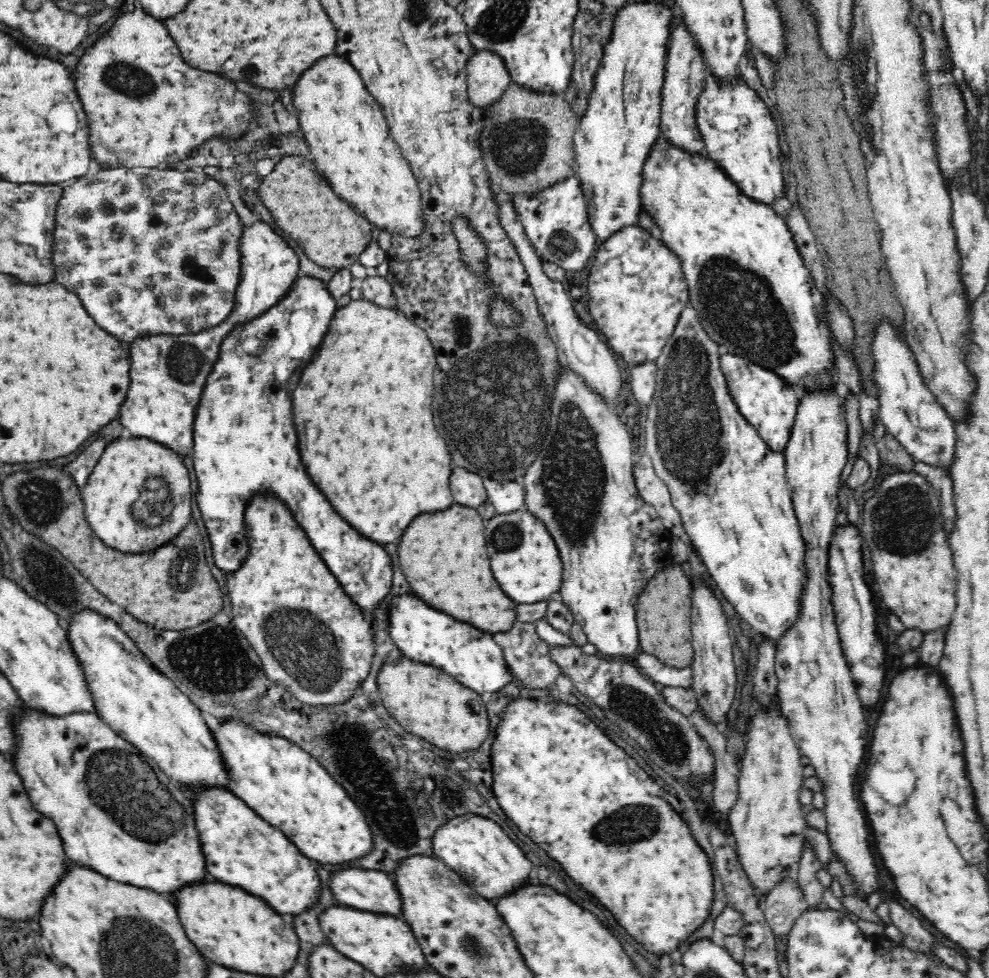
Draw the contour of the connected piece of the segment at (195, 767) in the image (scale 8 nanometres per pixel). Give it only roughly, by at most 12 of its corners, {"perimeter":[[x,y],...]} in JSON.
{"perimeter":[[116,619],[67,638],[95,713],[178,782],[226,786],[200,709]]}

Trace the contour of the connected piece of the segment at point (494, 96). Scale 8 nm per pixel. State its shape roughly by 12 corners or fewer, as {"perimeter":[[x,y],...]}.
{"perimeter":[[471,54],[470,102],[494,104],[513,82],[504,59]]}

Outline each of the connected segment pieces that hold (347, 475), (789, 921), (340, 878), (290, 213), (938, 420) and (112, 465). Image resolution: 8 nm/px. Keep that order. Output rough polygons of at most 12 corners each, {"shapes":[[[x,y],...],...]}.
{"shapes":[[[336,310],[294,390],[304,464],[396,542],[454,502],[436,348]],[[788,879],[759,907],[776,938],[788,936],[808,911],[803,892]],[[380,870],[330,872],[334,900],[402,917],[393,881]],[[284,156],[258,192],[319,266],[358,262],[377,229],[309,157]],[[880,326],[872,374],[886,432],[950,475],[956,423],[905,338]],[[105,444],[81,492],[106,545],[154,551],[193,520],[182,455]]]}

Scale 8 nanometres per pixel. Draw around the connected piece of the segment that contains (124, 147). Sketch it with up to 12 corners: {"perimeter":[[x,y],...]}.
{"perimeter":[[137,5],[84,38],[76,86],[104,169],[175,165],[247,132]]}

